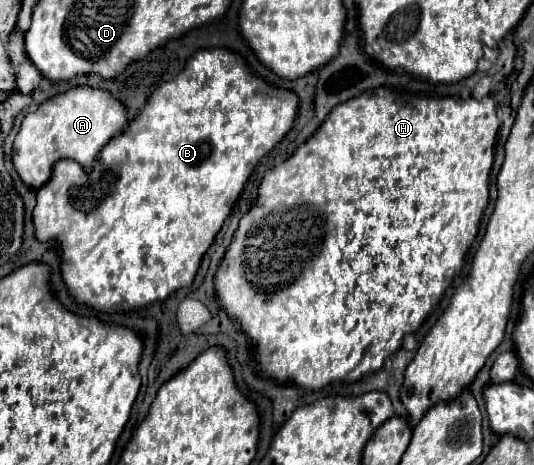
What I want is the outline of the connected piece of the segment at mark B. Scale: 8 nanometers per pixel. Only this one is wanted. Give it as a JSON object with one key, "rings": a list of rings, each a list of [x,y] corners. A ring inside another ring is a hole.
{"rings":[[[204,49],[204,51],[196,51],[188,59],[188,63],[180,75],[176,75],[172,81],[166,81],[156,91],[152,91],[144,109],[138,113],[138,117],[120,135],[112,137],[112,141],[108,141],[108,145],[102,149],[102,153],[94,161],[94,167],[88,173],[88,177],[86,177],[86,171],[76,161],[58,161],[54,167],[52,179],[36,191],[36,207],[32,213],[32,223],[34,223],[34,237],[40,243],[54,241],[56,249],[60,251],[62,279],[64,279],[66,289],[72,295],[74,303],[86,305],[90,309],[104,311],[104,313],[122,313],[122,311],[142,309],[150,303],[162,303],[176,289],[188,287],[194,281],[194,275],[200,267],[200,261],[202,261],[206,249],[212,245],[212,241],[214,241],[216,233],[220,231],[224,219],[228,217],[234,201],[238,199],[244,183],[248,181],[254,165],[270,149],[274,149],[278,145],[278,141],[292,129],[296,111],[298,111],[298,97],[292,91],[270,87],[262,79],[254,77],[240,55],[236,55],[228,49]]]}

